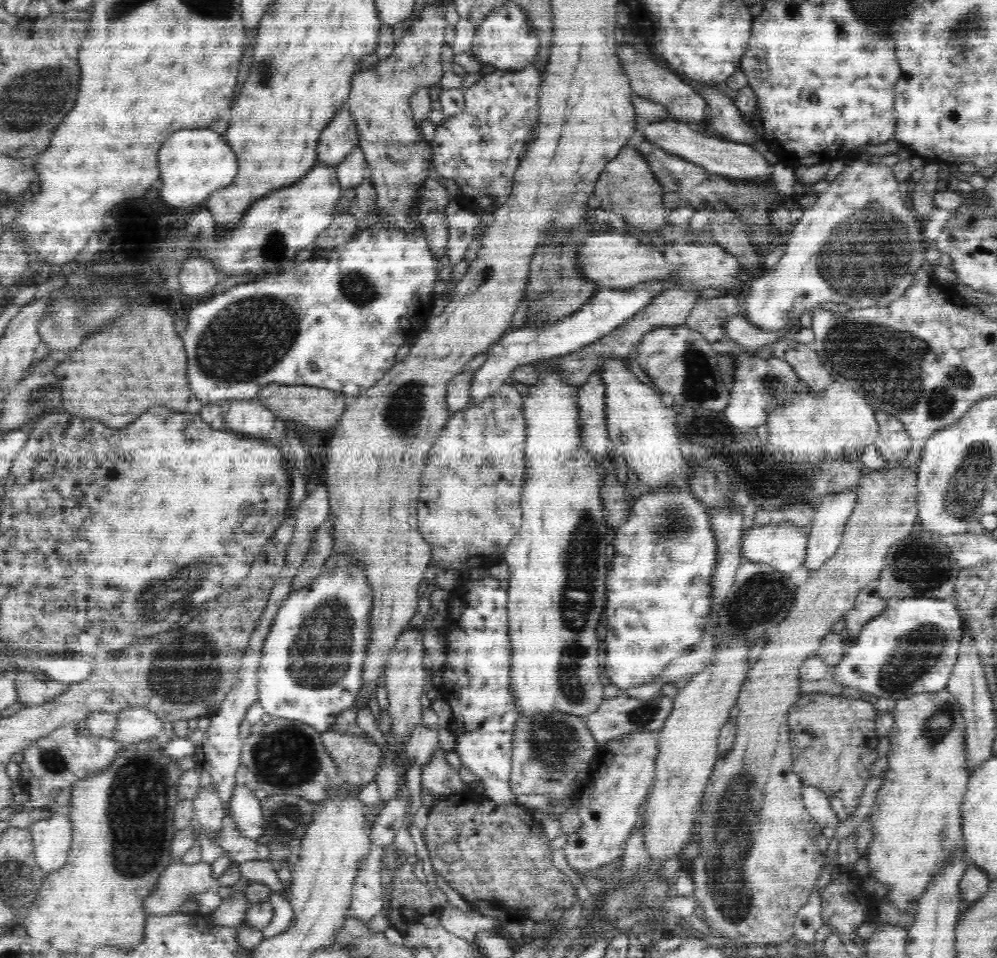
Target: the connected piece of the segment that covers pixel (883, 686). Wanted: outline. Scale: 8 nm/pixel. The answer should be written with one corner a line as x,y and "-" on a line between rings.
891,598
888,609
864,626
844,657
834,665
834,684
878,698
910,698
948,685
963,638
963,622
949,598

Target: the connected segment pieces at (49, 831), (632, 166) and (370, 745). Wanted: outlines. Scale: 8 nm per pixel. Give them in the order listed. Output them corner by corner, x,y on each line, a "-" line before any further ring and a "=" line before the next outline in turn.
65,811
32,822
33,853
36,864
46,873
60,870
68,862
72,844
72,823
=
625,147
604,168
595,184
593,200
604,210
614,212
646,236
649,240
660,239
659,231
667,224
668,211
663,203
663,188
653,174
649,163
634,148
=
328,730
321,732
319,740
338,765
342,784
355,790
363,790
374,780
383,754
372,738
365,739

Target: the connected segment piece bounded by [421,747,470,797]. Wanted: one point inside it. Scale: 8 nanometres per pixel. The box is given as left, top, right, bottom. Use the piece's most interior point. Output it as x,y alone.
438,777

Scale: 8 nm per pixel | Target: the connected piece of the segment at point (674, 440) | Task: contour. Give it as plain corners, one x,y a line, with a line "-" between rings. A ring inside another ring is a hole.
608,358
598,368
602,373
602,381
606,385
604,400
606,401
606,422
611,448
622,454
629,470
634,471
644,487
666,488
667,486
667,488
672,488
672,486
680,485
686,489
688,488
688,463
686,463
688,452
682,450
680,444
676,411
662,403
660,393
655,388
651,389
639,381
636,375
628,369
627,363
625,358

